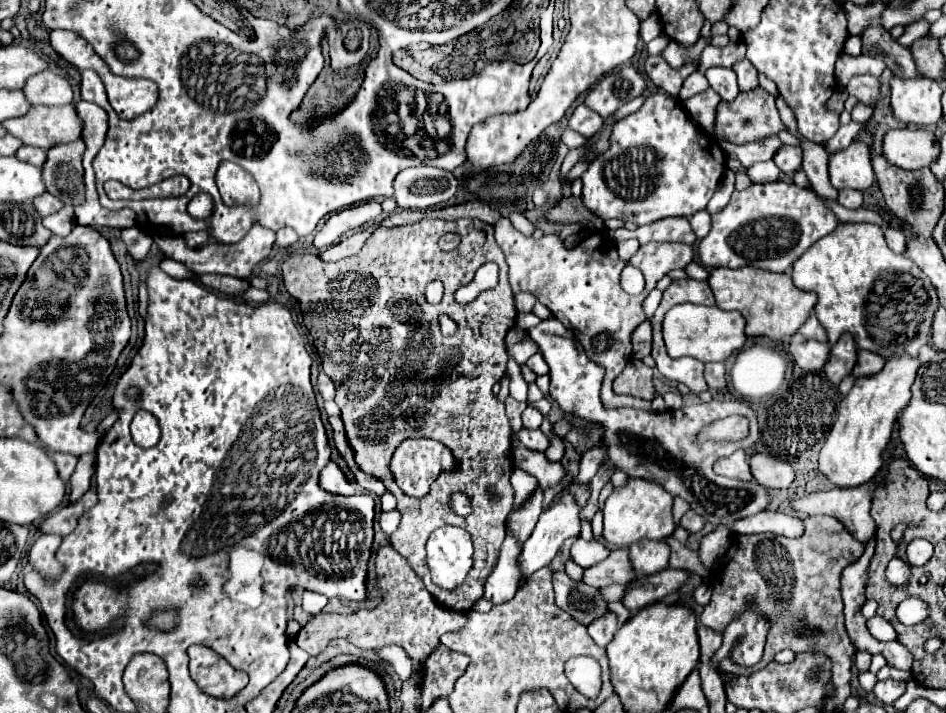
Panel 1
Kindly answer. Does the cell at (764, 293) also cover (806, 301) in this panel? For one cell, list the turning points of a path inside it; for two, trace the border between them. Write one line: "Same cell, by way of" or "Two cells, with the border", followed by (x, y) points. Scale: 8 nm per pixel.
Same cell, by way of (783, 310)

